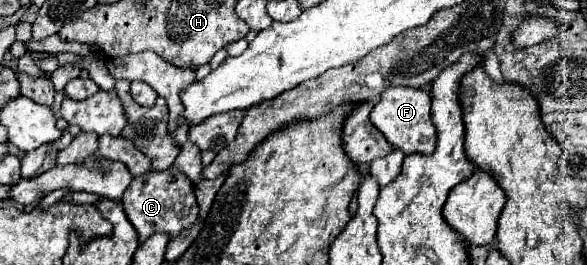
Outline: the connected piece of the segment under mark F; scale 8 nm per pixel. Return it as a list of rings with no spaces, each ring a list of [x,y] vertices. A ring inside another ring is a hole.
[[[388,87],[370,113],[370,121],[396,147],[408,153],[432,153],[436,149],[436,127],[430,121],[430,95],[416,87]]]

